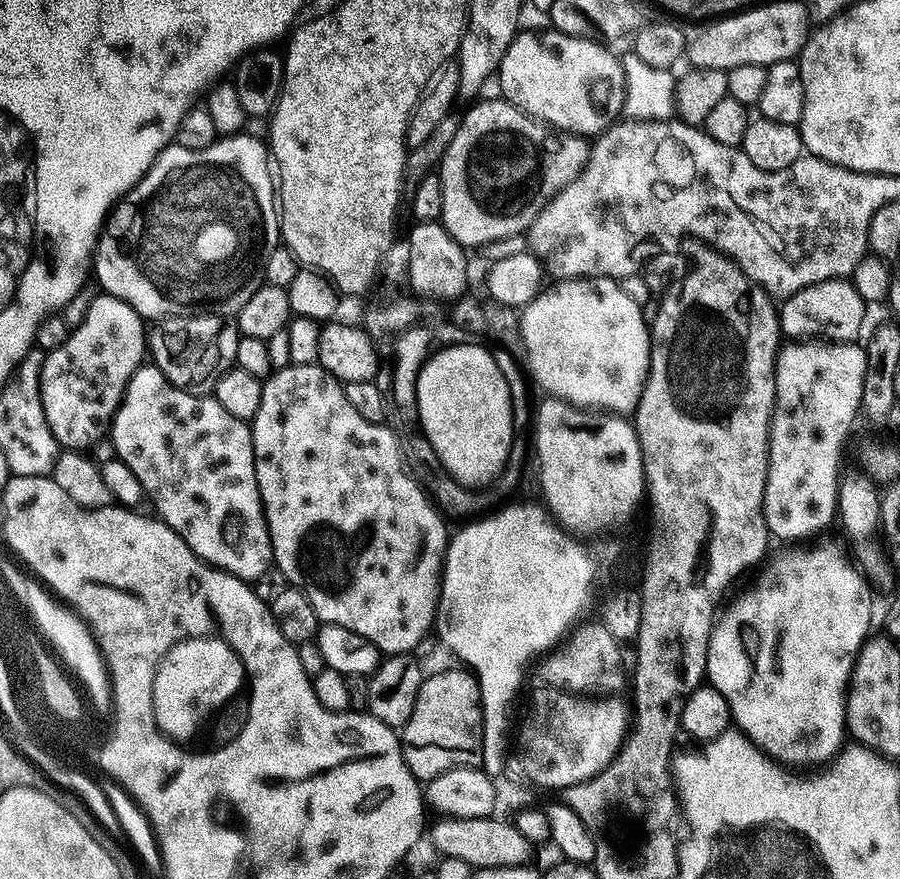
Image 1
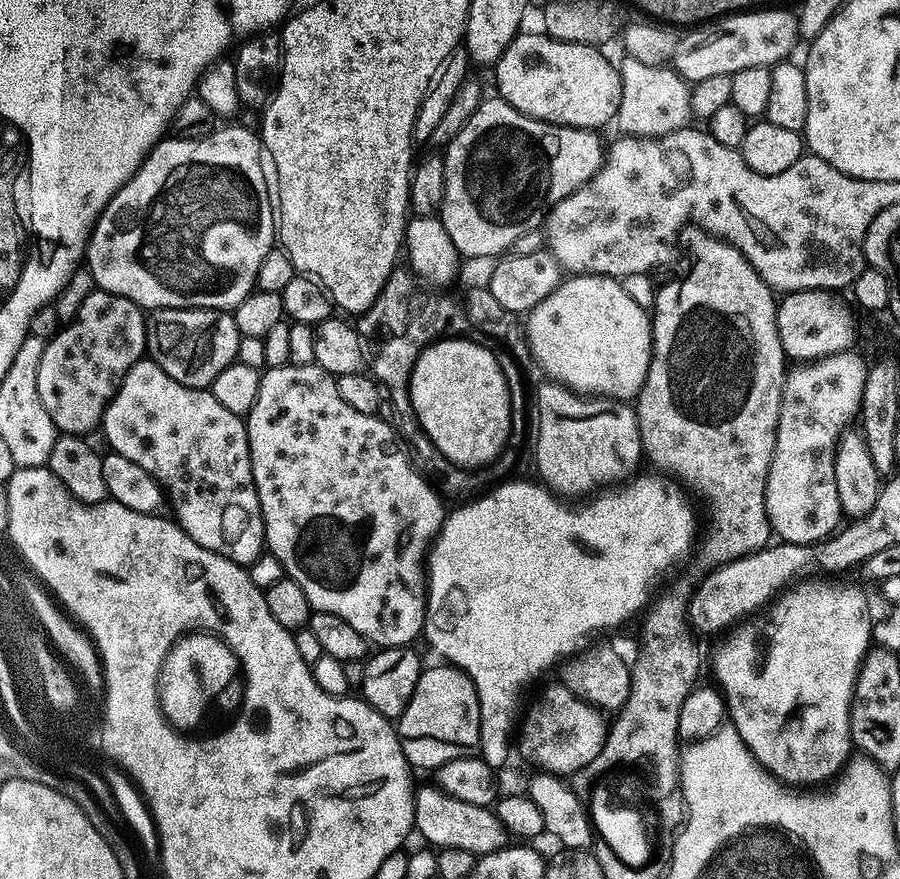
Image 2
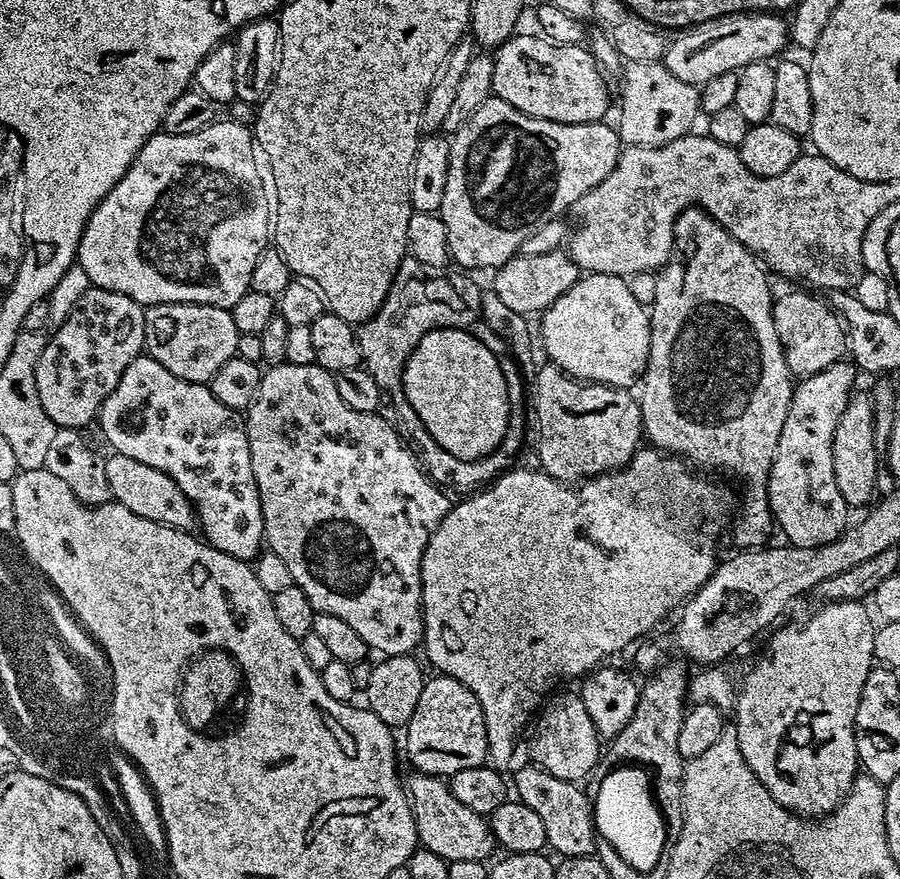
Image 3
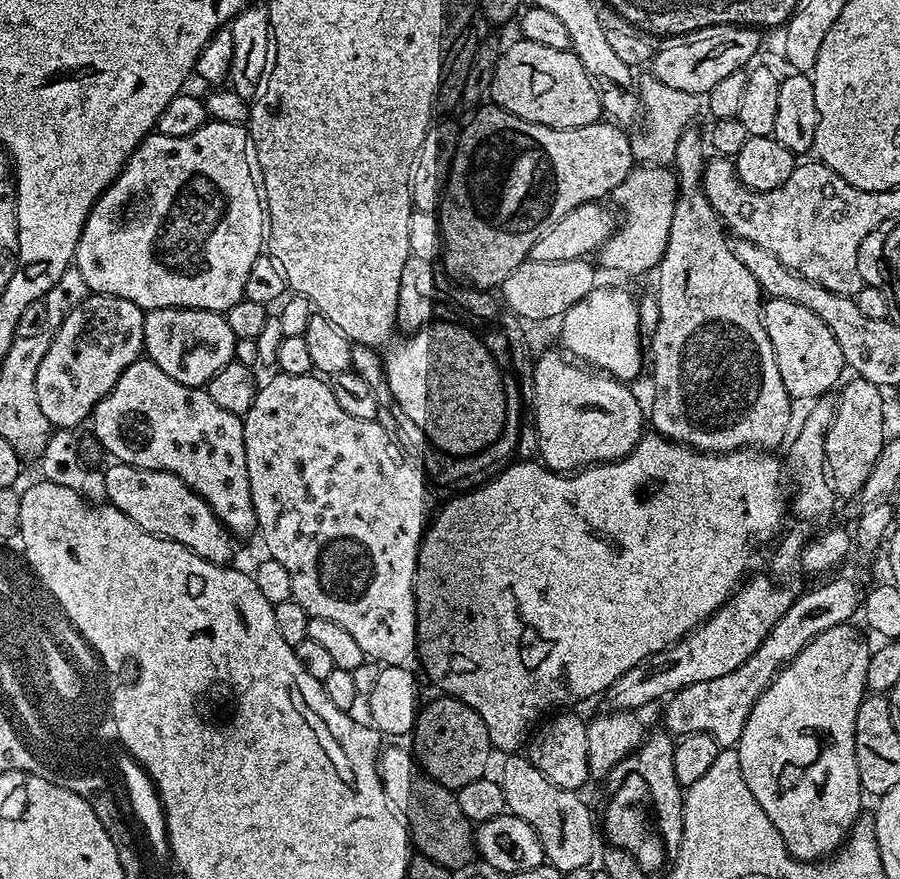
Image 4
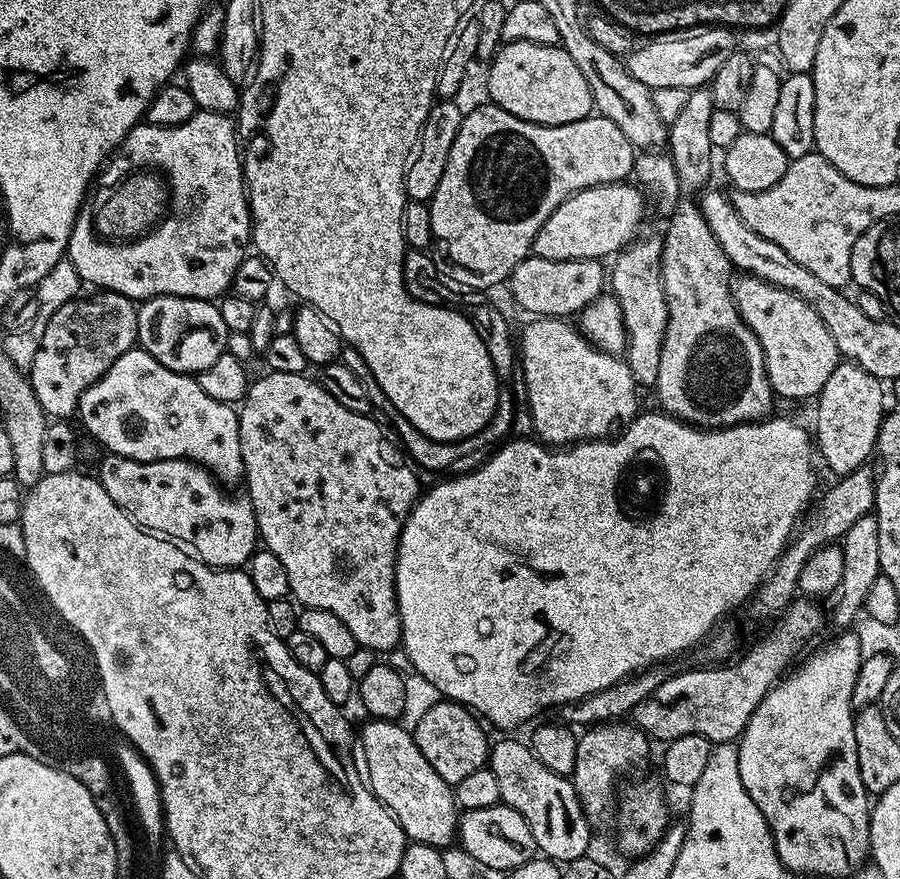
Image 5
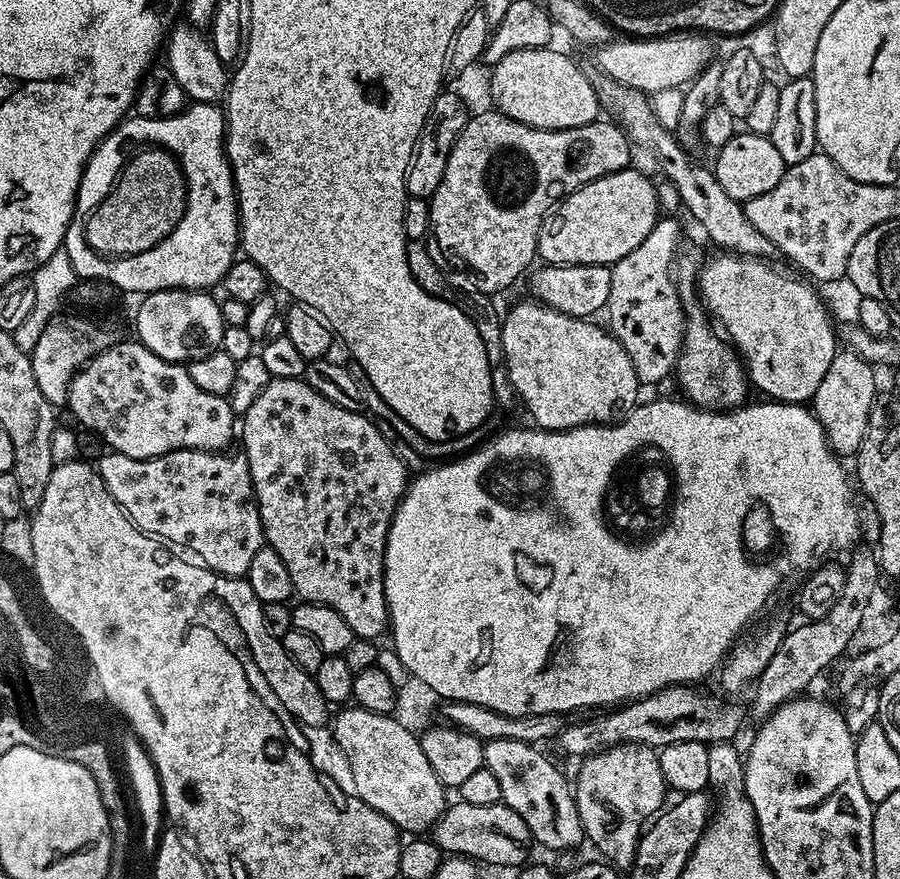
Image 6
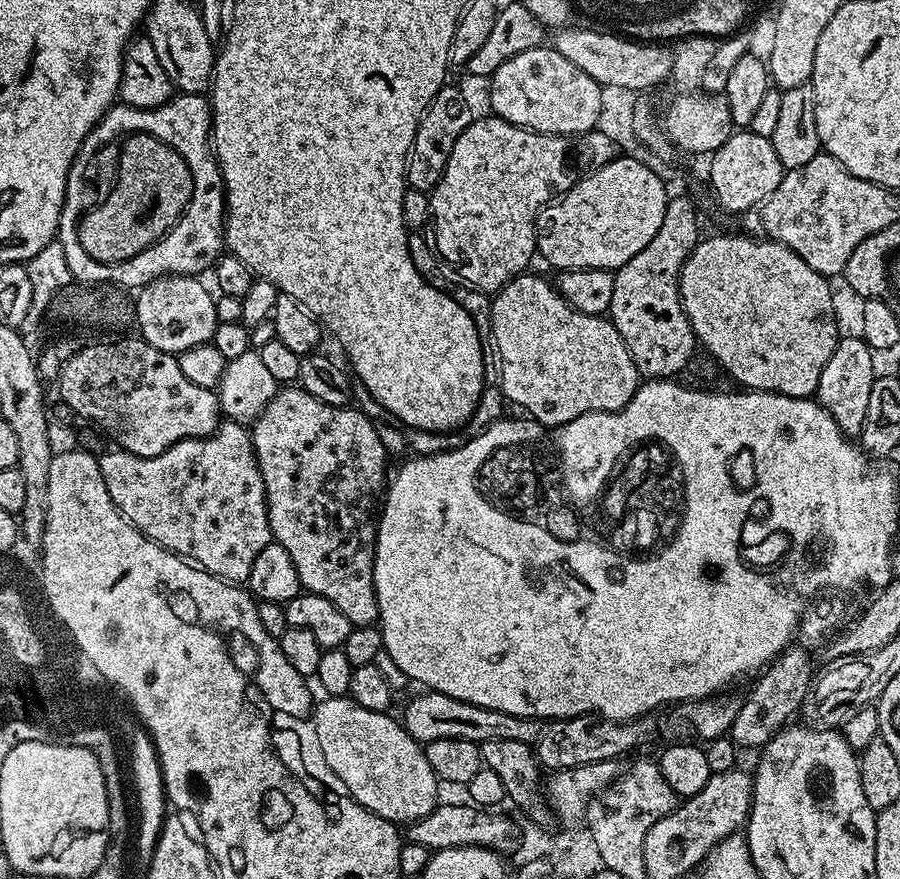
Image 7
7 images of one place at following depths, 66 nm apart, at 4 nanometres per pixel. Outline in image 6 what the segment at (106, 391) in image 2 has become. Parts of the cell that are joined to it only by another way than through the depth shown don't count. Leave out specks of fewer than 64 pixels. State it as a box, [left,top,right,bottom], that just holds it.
[32,314,118,406]

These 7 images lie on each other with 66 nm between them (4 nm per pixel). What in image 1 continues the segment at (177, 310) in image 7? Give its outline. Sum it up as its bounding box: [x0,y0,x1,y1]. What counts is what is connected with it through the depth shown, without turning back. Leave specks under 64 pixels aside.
[146,314,241,396]

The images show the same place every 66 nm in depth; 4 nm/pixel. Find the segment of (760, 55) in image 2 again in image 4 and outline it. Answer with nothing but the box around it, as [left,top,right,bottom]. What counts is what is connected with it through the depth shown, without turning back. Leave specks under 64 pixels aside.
[650,24,760,94]

